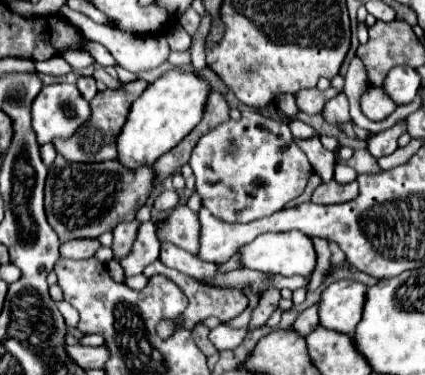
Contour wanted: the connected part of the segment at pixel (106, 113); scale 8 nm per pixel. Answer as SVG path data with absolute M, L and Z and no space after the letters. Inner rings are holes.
M133 80L127 84L121 84L119 90L111 90L107 88L105 92L97 92L97 96L91 100L91 118L89 122L85 122L85 126L81 126L81 130L77 130L77 134L73 134L73 138L69 140L57 140L53 142L57 152L61 156L65 156L69 162L103 162L103 160L115 160L117 158L117 150L115 150L115 138L121 130L121 126L127 120L127 112L129 106L135 102L135 98L147 88L149 84L145 80Z

